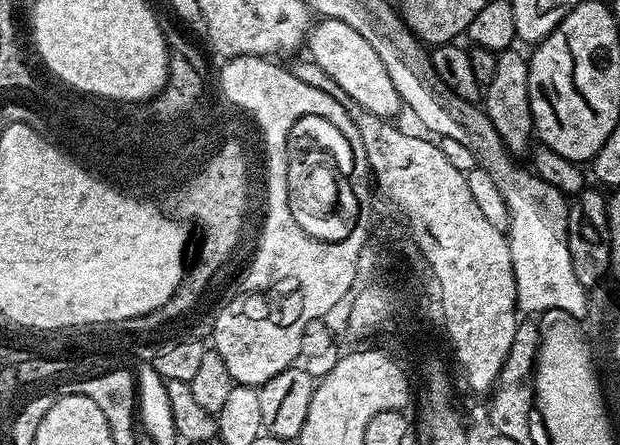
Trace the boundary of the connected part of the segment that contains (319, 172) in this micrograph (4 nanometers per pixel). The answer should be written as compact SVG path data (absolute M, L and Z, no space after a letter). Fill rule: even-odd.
M340 142L335 151L299 151L292 156L288 164L288 203L299 226L308 230L314 238L320 241L340 241L354 232L357 214L363 211L365 204L353 199L355 183L357 183L357 157L355 151L349 149L349 144Z

